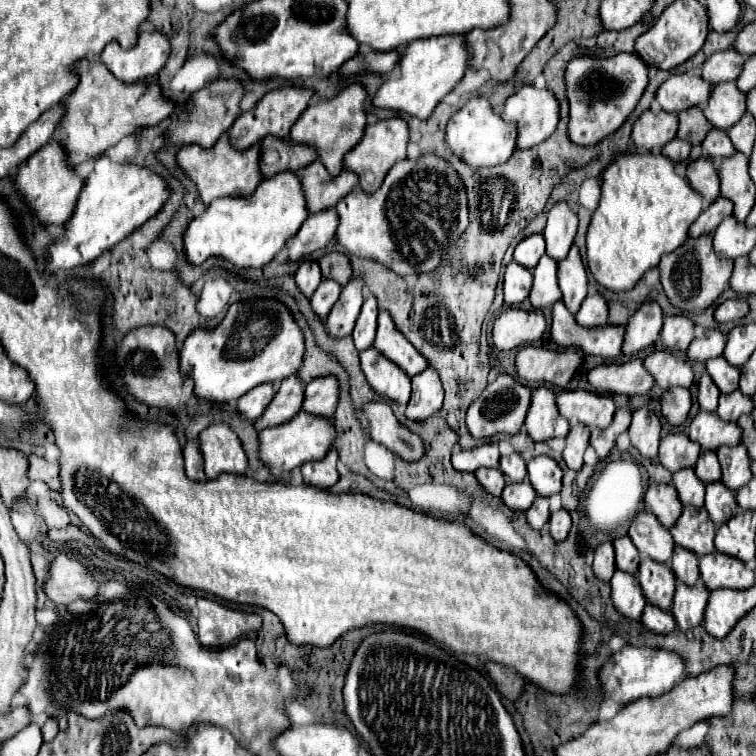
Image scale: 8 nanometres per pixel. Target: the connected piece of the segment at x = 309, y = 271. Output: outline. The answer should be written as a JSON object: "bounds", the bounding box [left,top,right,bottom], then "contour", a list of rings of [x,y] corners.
{"bounds":[295,260,321,296],"contour":[[[303,260],[299,270],[295,272],[295,282],[297,282],[297,286],[301,288],[301,292],[305,296],[311,296],[317,290],[319,282],[321,282],[321,268],[319,268],[319,264],[311,262],[311,260]]]}

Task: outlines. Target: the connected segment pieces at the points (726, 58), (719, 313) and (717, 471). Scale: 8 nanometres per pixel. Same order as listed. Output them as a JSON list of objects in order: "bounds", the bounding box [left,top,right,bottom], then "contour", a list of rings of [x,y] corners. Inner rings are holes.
[{"bounds":[701,48,745,84],"contour":[[[729,48],[725,52],[717,52],[717,54],[709,56],[703,64],[701,76],[713,84],[737,80],[743,70],[743,64],[745,64],[745,56],[741,56],[739,52],[733,52],[733,48]]]},{"bounds":[715,298,749,322],"contour":[[[731,298],[721,302],[715,308],[715,320],[717,322],[729,322],[729,320],[741,320],[749,312],[749,304],[743,298]]]},{"bounds":[695,452,721,482],"contour":[[[703,452],[697,460],[697,466],[695,466],[695,472],[697,476],[703,480],[703,482],[713,482],[713,480],[719,480],[721,478],[721,464],[717,460],[717,454],[715,452]]]}]

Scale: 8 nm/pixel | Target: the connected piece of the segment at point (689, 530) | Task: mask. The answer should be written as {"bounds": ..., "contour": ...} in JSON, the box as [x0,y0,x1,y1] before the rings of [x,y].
{"bounds":[671,506,715,556],"contour":[[[685,506],[681,518],[671,528],[671,534],[673,534],[675,544],[679,544],[683,548],[689,548],[689,550],[693,550],[701,556],[709,554],[709,552],[715,552],[715,546],[713,546],[715,526],[709,520],[709,514],[705,512],[705,508]]]}

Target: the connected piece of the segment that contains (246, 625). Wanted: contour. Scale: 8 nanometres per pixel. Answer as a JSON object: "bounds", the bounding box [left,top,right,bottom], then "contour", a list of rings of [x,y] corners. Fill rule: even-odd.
{"bounds":[197,598,261,646],"contour":[[[199,598],[199,626],[197,636],[203,646],[225,646],[243,638],[251,630],[261,628],[261,616],[239,612],[223,606],[217,600]]]}

